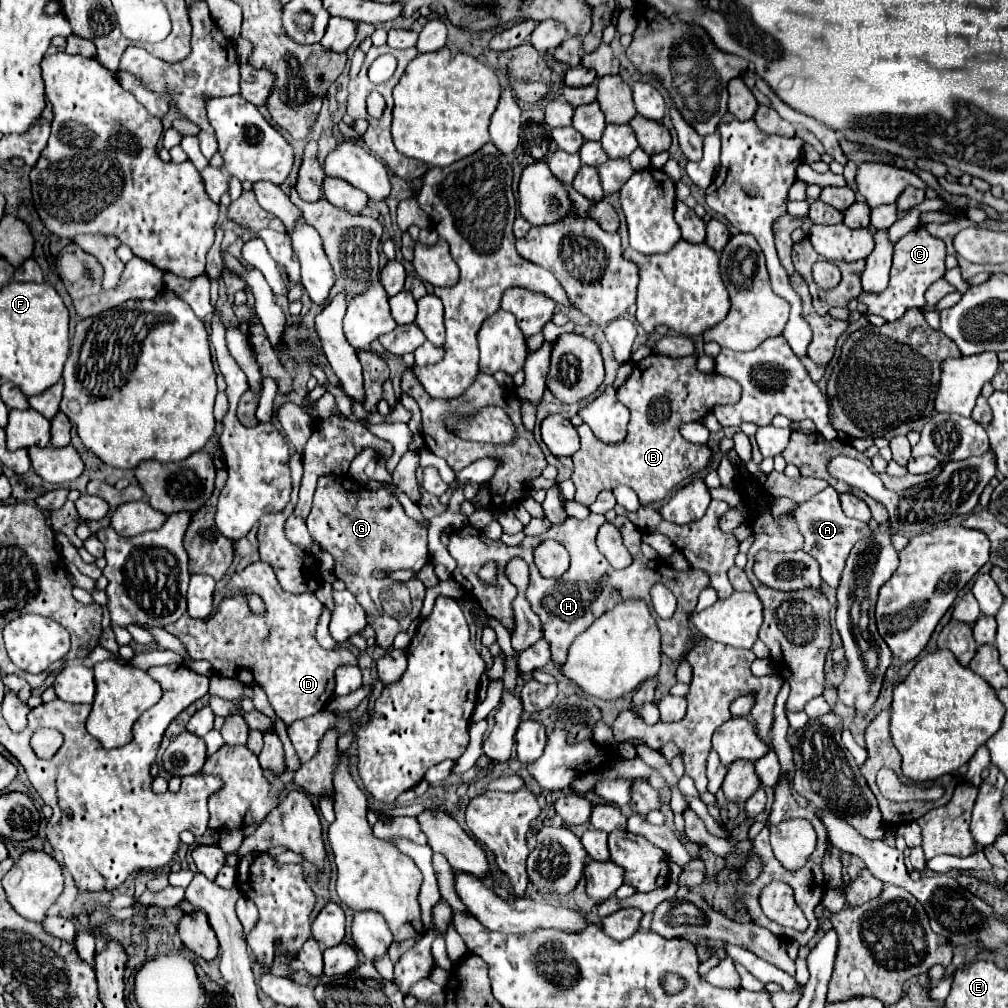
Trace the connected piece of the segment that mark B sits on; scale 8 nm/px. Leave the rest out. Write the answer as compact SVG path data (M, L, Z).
M650 354L644 360L634 364L630 378L618 388L618 400L624 402L626 408L630 408L628 436L622 444L602 444L589 426L586 424L578 426L582 446L572 456L574 460L572 482L576 486L574 500L586 506L590 506L602 490L614 490L616 486L622 486L622 484L630 486L638 494L642 506L648 506L648 504L664 500L672 492L672 488L678 486L682 480L690 476L698 476L714 460L714 452L708 446L700 446L700 444L692 444L684 440L680 434L680 426L686 422L702 420L706 414L714 412L714 408L720 404L736 404L736 400L740 400L740 384L736 384L736 380L728 376L700 372L696 368L696 354L684 356L684 358L668 358L662 354Z

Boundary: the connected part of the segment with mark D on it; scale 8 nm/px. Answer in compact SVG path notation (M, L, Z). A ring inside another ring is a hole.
M254 562L254 564L246 566L242 572L238 572L238 592L228 594L208 620L196 620L192 616L184 614L174 624L174 628L172 628L172 624L168 624L164 630L172 632L184 644L190 658L208 660L216 674L238 680L242 684L260 686L266 692L268 702L274 708L276 716L286 726L290 726L298 718L312 716L312 714L318 714L320 710L324 710L328 700L332 700L332 696L334 696L334 670L338 666L342 666L342 664L356 666L358 664L356 656L348 648L340 646L336 650L324 650L318 644L318 640L316 640L318 614L312 610L318 610L318 614L322 610L322 604L318 602L316 596L284 592L276 580L272 568L266 562ZM250 594L262 596L262 600L264 600L264 612L262 614L254 612L248 606Z

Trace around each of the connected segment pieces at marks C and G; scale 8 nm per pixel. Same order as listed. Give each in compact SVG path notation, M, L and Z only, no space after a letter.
M916 228L904 238L900 238L894 246L894 260L890 270L890 284L880 294L862 294L860 302L868 306L868 314L878 314L884 320L892 322L900 318L908 308L922 308L926 306L924 292L930 284L934 284L940 276L944 276L944 256L946 248L944 242L928 234L926 228Z
M322 476L318 480L318 488L314 492L314 504L312 512L308 516L308 530L312 540L316 540L326 552L330 552L336 560L334 574L336 578L346 582L346 588L356 596L358 604L366 610L368 624L376 632L376 642L384 650L392 646L392 640L398 632L406 632L408 626L420 616L422 600L424 600L424 584L412 576L408 582L404 582L412 596L412 614L394 620L390 618L382 606L380 606L380 590L394 580L386 578L374 578L374 570L382 572L394 572L394 570L420 570L428 562L428 540L426 540L426 528L418 526L414 520L410 520L402 504L386 490L358 490L350 484L350 490L344 486L344 478L336 476Z

